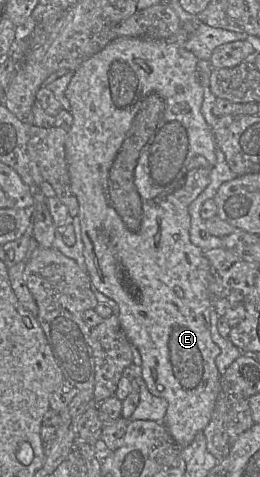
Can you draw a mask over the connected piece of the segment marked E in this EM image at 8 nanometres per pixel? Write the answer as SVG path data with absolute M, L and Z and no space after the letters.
M121 36L112 40L101 51L99 51L95 55L91 56L89 59L84 61L74 71L74 75L65 91L65 96L70 104L70 113L72 114L72 117L73 117L72 126L66 133L65 156L66 156L66 162L67 162L67 167L68 167L68 174L70 178L70 189L73 195L76 197L78 201L78 205L79 205L78 218L79 218L79 222L81 226L81 235L82 235L82 240L83 240L83 245L84 245L83 254L85 258L87 272L89 274L89 277L93 286L99 292L101 292L102 294L104 294L105 296L109 297L110 299L114 300L117 303L119 307L119 312L118 312L117 317L118 317L120 326L123 332L125 333L128 341L131 343L131 345L135 346L140 352L141 359L142 359L141 368L142 368L143 380L145 381L147 388L149 389L151 394L167 400L168 408L165 414L163 424L165 425L165 427L167 428L167 430L169 431L169 433L171 434L175 442L178 445L180 445L182 448L190 445L191 442L195 439L196 435L199 432L202 432L204 428L208 425L211 419L214 407L215 407L215 403L216 403L219 391L220 391L220 378L221 378L221 374L219 373L216 363L215 363L216 357L220 354L220 348L212 340L212 337L211 337L211 321L210 321L211 302L210 302L209 293L208 293L209 261L205 257L205 251L195 246L191 242L190 236L189 236L191 219L188 212L188 207L204 191L204 189L209 184L210 173L216 164L215 139L214 139L213 131L212 131L212 128L207 124L201 112L204 90L198 80L198 69L197 69L198 61L199 61L198 58L193 53L185 49L182 45L179 45L175 42L166 42L165 40L143 40L140 38Z

